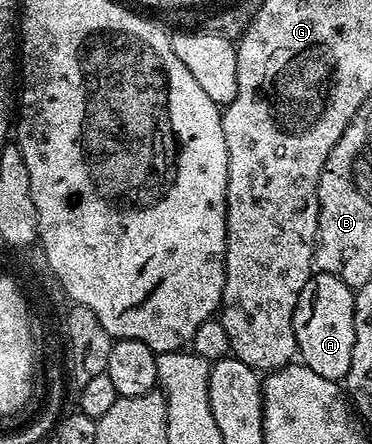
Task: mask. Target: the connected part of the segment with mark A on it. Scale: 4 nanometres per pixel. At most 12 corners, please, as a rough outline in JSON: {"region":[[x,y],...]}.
{"region":[[312,274],[297,297],[298,358],[326,379],[353,365],[355,291]]}

